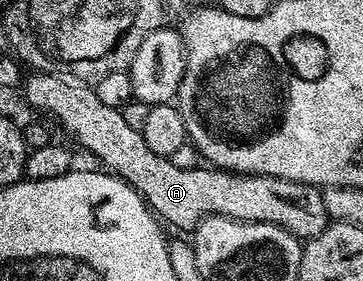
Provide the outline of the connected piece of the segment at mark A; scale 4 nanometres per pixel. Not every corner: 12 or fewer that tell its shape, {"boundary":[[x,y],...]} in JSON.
{"boundary":[[22,81],[160,221],[263,220],[300,238],[328,226],[315,185],[173,166],[94,87]]}

